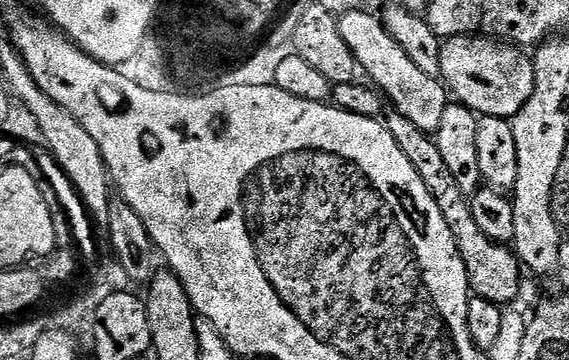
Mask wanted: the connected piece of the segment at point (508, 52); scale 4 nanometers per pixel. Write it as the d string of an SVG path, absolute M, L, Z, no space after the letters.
M448 36L442 41L441 73L451 76L455 88L460 92L468 108L473 109L480 117L499 116L513 118L529 102L535 89L535 61L526 56L518 44L508 44L506 40L497 40L489 36Z

